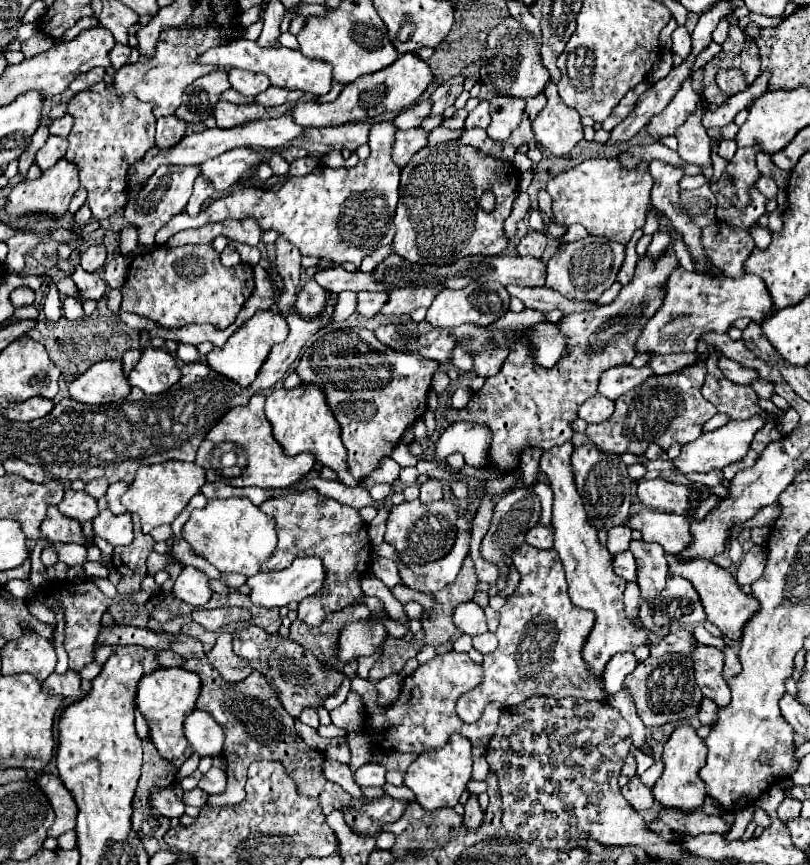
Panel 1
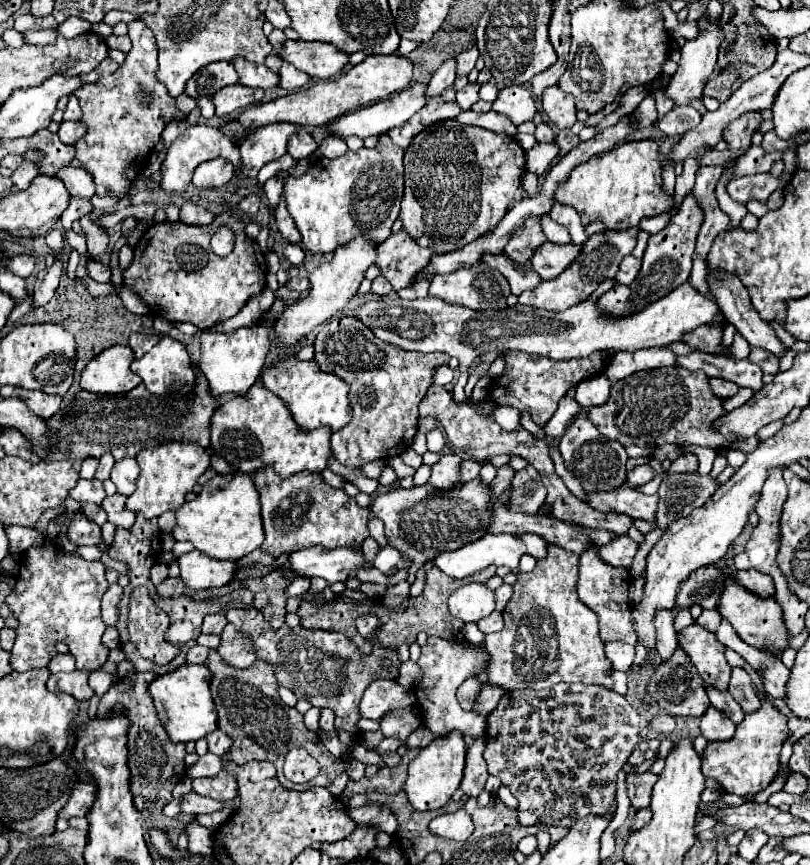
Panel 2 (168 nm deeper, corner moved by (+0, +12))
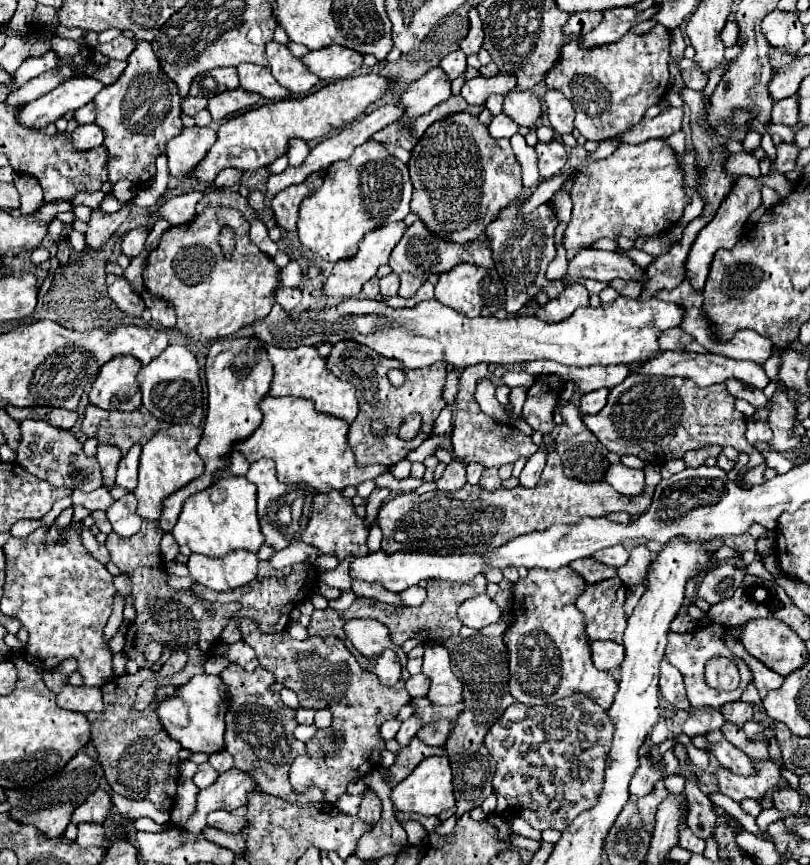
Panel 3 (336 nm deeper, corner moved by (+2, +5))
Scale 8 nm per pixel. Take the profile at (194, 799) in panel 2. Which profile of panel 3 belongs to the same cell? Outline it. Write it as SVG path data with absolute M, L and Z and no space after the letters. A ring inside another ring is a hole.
M215 810L207 816L207 824L213 828L227 830L227 832L241 832L247 826L247 820L235 816L233 812L227 812L227 810Z

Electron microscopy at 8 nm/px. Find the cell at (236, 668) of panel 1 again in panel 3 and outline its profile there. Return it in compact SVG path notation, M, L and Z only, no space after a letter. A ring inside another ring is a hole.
M239 640L235 644L229 644L227 646L227 652L225 652L225 658L229 662L235 662L235 664L243 666L247 672L253 672L259 666L253 648L247 642L243 642L243 640Z

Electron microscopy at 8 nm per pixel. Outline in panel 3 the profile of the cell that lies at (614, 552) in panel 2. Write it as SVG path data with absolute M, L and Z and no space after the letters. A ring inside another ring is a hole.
M581 558L577 562L573 562L573 570L577 570L587 584L593 584L593 582L601 582L601 580L607 580L607 578L613 578L617 574L617 568L613 566L605 566L593 558Z

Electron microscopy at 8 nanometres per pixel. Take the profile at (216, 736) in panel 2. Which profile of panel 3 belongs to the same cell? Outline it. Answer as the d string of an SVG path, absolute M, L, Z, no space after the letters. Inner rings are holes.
M219 750L219 752L211 754L209 764L211 764L219 774L221 774L221 772L225 772L225 770L233 768L233 756L231 756L227 750Z

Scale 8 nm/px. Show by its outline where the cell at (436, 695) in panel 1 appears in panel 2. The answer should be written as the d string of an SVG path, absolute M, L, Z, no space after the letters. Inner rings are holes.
M429 637L427 643L423 645L419 667L425 675L421 683L415 687L415 695L417 695L417 707L423 709L423 725L429 727L435 735L447 735L451 731L461 731L465 735L471 735L473 739L485 735L487 719L483 719L477 713L463 711L457 703L455 691L467 677L479 673L485 667L487 655L489 653L485 649L463 647L459 641L447 641L441 637Z

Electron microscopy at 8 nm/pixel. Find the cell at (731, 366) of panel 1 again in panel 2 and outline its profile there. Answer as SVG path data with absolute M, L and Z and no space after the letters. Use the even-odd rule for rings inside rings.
M703 325L703 327L697 327L695 331L689 331L687 335L683 335L683 343L687 343L689 347L693 349L699 349L699 351L707 351L707 353L721 353L725 351L727 347L721 345L721 327L709 327L709 325Z

